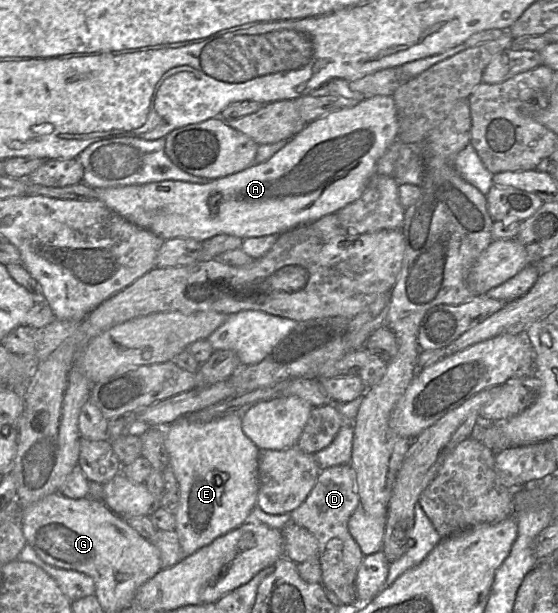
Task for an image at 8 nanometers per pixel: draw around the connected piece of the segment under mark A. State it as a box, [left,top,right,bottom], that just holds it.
[94,95,397,242]

